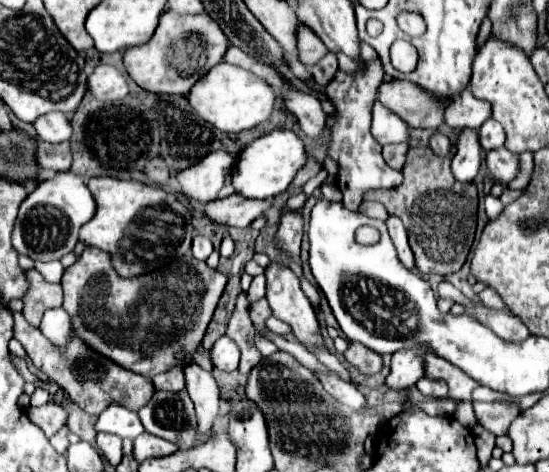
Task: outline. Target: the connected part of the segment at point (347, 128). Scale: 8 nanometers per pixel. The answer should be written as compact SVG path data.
M378 58L362 62L358 72L344 72L338 70L332 82L326 86L326 92L334 96L334 104L338 110L336 118L328 118L328 126L332 130L330 134L330 148L328 154L340 164L338 172L338 188L344 196L342 204L350 212L358 212L362 204L362 194L368 188L394 188L402 182L402 172L388 168L388 164L382 158L382 146L374 140L370 132L370 120L372 120L372 106L378 94L378 84L382 84L384 72Z

